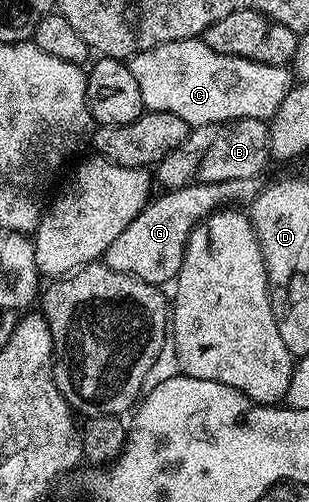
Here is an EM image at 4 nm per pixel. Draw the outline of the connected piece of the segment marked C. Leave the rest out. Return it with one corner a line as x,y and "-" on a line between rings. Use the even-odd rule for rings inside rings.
199,37
169,41
132,55
129,66
137,81
137,89
141,89
141,101
147,111
173,113
191,127
200,127
206,123
223,125
237,119
270,121
293,86
292,72
286,66
274,67
236,55
217,53

